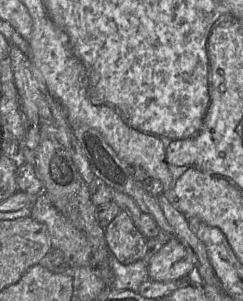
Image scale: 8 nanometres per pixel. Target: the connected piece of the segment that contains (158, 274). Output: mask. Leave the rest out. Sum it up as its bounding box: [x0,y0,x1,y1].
[148,237,195,282]

